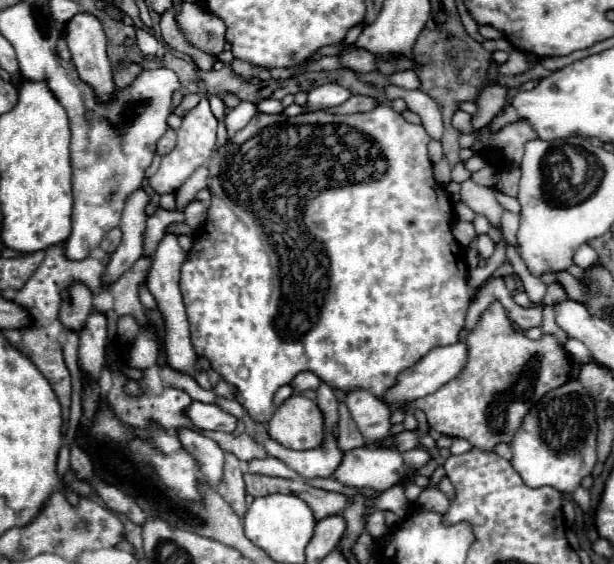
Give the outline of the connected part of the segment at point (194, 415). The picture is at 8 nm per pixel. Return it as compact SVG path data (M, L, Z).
M193 402L187 410L193 426L197 430L221 430L221 432L233 432L237 428L237 418L229 412L225 412L217 404L203 404Z

